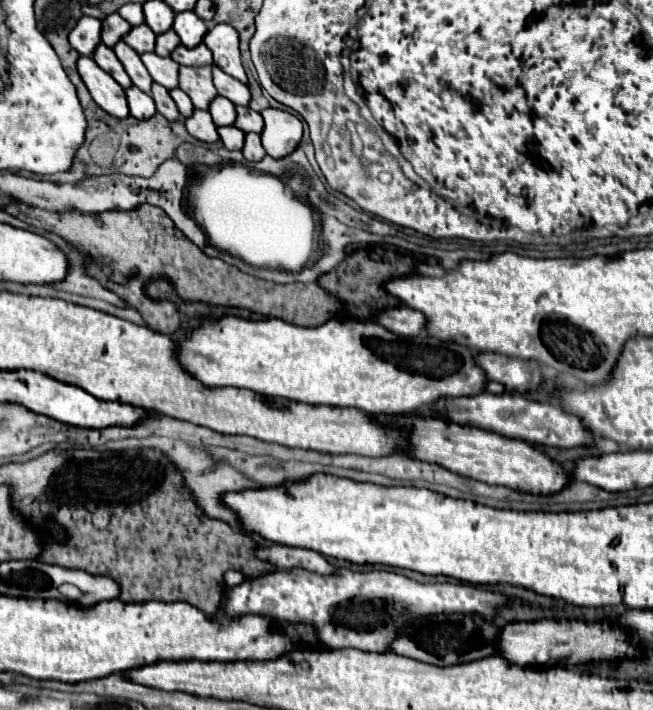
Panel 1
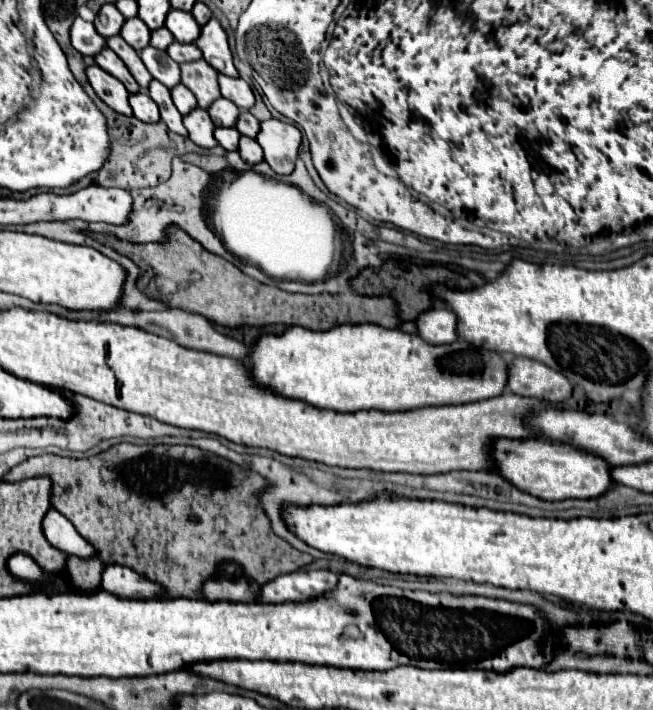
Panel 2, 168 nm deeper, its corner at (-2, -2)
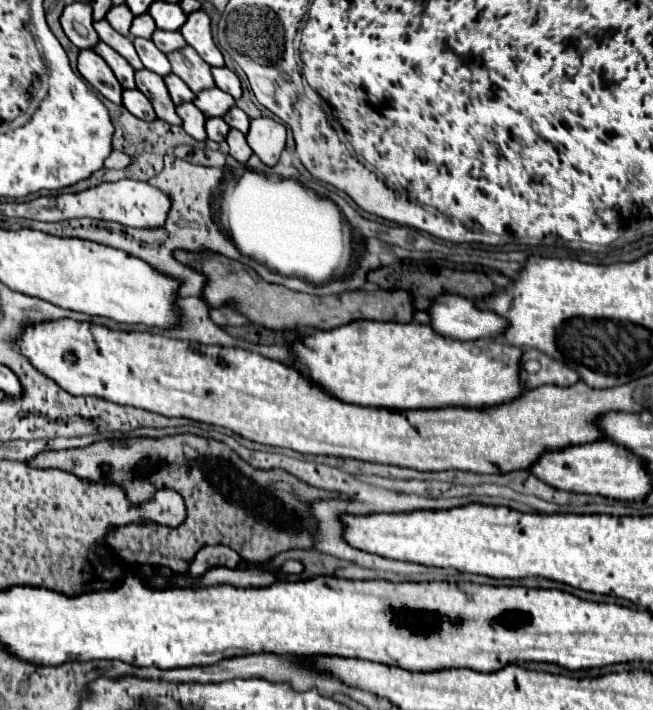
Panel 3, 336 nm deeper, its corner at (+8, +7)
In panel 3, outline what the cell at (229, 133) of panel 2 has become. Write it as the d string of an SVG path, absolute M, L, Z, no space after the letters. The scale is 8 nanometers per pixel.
M206 119L206 133L208 133L208 139L216 141L216 143L222 143L228 135L230 127L224 123L224 119Z

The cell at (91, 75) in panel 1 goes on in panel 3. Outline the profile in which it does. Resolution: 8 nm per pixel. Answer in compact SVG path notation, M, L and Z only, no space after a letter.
M82 49L78 55L78 71L80 75L106 99L112 103L122 103L122 85L114 77L108 63L94 51L94 49Z

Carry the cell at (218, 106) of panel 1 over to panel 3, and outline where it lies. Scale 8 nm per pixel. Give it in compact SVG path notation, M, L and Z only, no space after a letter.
M214 87L214 89L206 89L206 91L200 91L194 99L194 105L206 115L206 117L224 117L230 107L234 105L234 99L232 95L224 93L222 89Z

